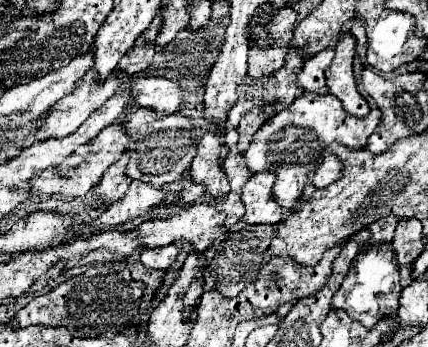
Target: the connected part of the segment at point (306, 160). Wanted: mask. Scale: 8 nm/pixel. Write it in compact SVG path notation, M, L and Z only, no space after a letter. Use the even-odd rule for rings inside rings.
M305 93L303 97L297 97L287 109L271 117L267 123L261 125L261 129L253 135L253 141L249 149L245 151L245 161L251 173L259 171L273 171L277 173L277 181L273 185L273 199L283 207L283 209L297 209L301 205L301 195L303 187L307 183L307 173L309 173L309 163L315 161L315 153L319 153L319 145L315 149L315 139L317 143L341 143L349 149L363 149L365 141L371 133L377 131L381 123L381 111L371 109L371 113L363 119L351 117L343 111L341 101L331 95L317 95L317 93Z

